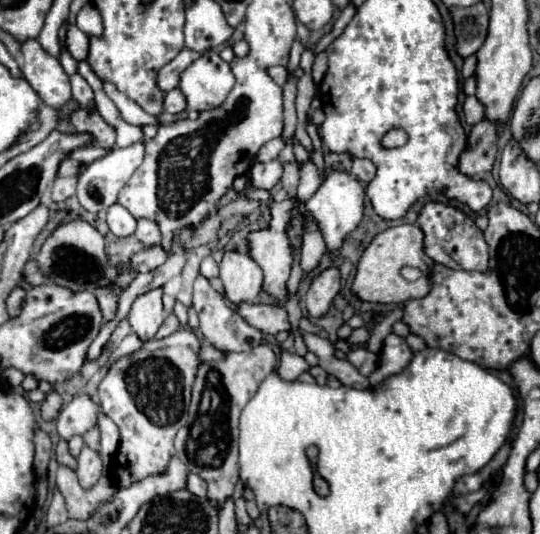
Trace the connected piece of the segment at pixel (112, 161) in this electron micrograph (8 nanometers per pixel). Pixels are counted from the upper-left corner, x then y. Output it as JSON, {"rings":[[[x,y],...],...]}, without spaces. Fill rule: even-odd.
{"rings":[[[143,141],[139,143],[133,143],[129,147],[115,147],[107,157],[91,163],[77,179],[77,197],[79,197],[79,203],[91,211],[91,213],[97,213],[97,211],[105,211],[109,209],[115,201],[117,201],[117,195],[121,191],[121,187],[129,181],[129,177],[135,173],[135,169],[141,165],[143,161],[143,153],[145,153],[145,145]]]}

